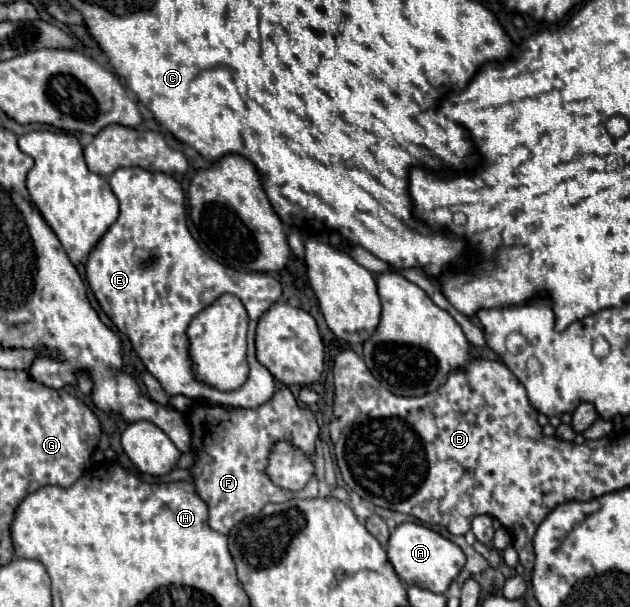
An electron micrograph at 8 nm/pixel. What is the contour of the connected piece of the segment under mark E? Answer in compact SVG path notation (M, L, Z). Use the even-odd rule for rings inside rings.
M140 166L118 168L108 176L108 184L120 202L120 216L96 242L86 260L86 282L106 316L130 338L132 348L168 396L182 394L192 400L234 408L258 408L268 402L276 384L268 368L256 358L254 336L258 320L282 294L280 282L262 272L238 272L204 254L186 226L184 192L170 174L150 172ZM224 294L238 296L250 316L248 380L230 392L220 392L194 376L186 334L192 318Z

